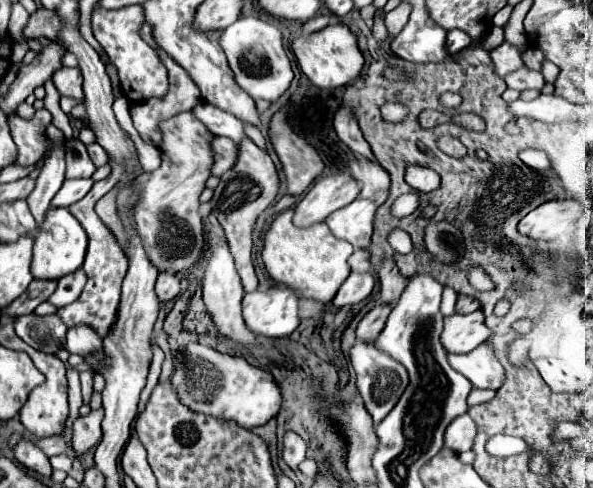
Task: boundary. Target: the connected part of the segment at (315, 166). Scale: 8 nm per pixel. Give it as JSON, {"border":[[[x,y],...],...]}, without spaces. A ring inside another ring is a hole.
{"border":[[[281,108],[271,122],[271,142],[275,152],[283,162],[283,172],[287,176],[289,194],[303,194],[311,182],[325,170],[325,162],[319,152],[295,134],[289,124],[289,108]]]}

